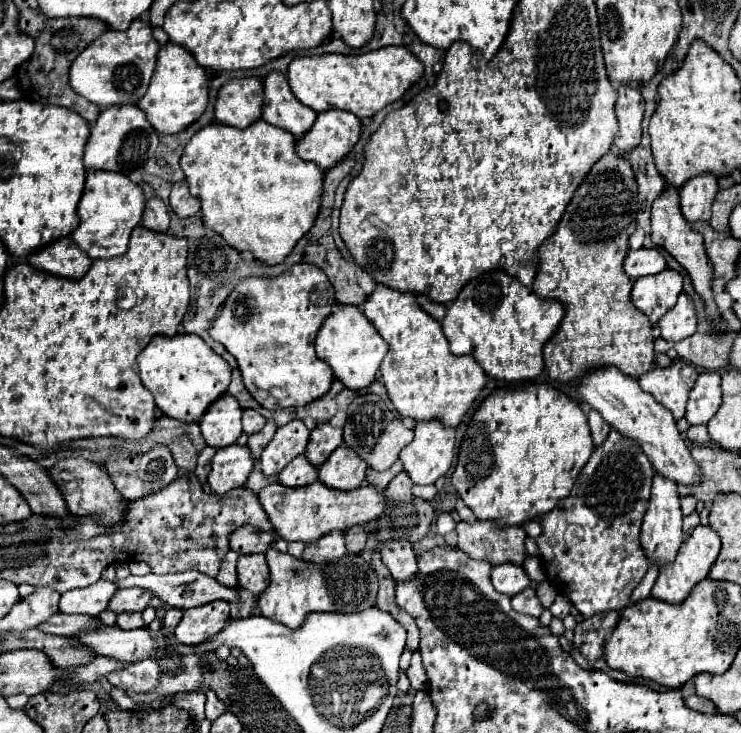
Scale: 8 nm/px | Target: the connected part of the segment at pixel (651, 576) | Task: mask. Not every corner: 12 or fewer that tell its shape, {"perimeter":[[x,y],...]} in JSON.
{"perimeter":[[651,565],[639,587],[631,593],[631,603],[651,595],[653,583],[659,573]]}

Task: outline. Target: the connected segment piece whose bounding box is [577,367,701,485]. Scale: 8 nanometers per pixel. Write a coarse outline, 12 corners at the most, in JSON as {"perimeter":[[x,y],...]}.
{"perimeter":[[617,367],[579,379],[583,403],[643,447],[655,471],[699,485],[673,415]]}

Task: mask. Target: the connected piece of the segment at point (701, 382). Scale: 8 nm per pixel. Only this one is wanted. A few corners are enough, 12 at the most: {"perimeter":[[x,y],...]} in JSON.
{"perimeter":[[705,371],[689,395],[685,419],[705,425],[721,403],[721,375]]}

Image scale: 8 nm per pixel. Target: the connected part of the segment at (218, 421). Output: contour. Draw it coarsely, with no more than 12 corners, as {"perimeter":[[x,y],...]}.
{"perimeter":[[231,395],[219,397],[201,419],[211,447],[241,437],[243,409]]}

